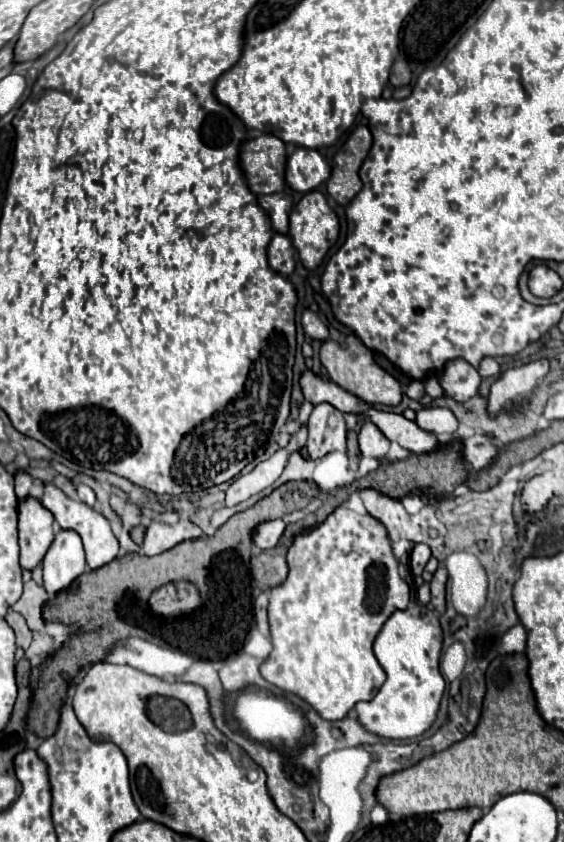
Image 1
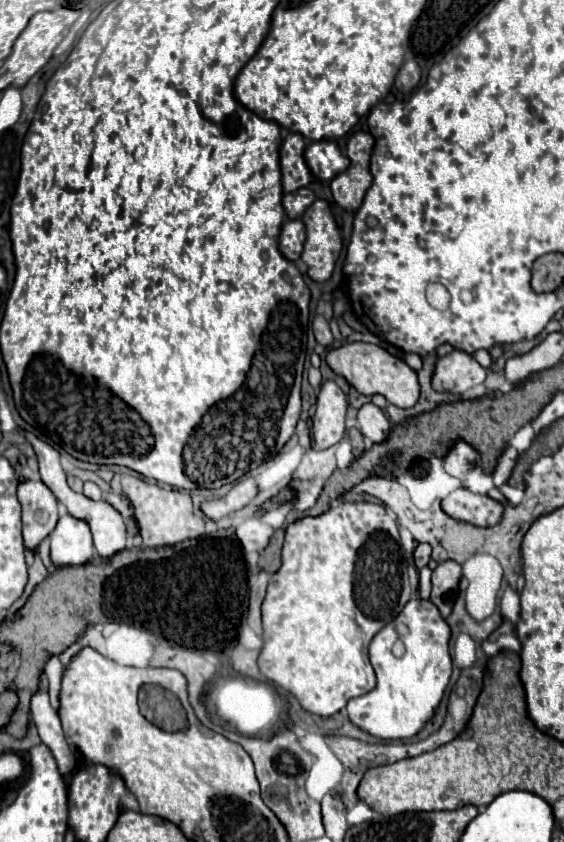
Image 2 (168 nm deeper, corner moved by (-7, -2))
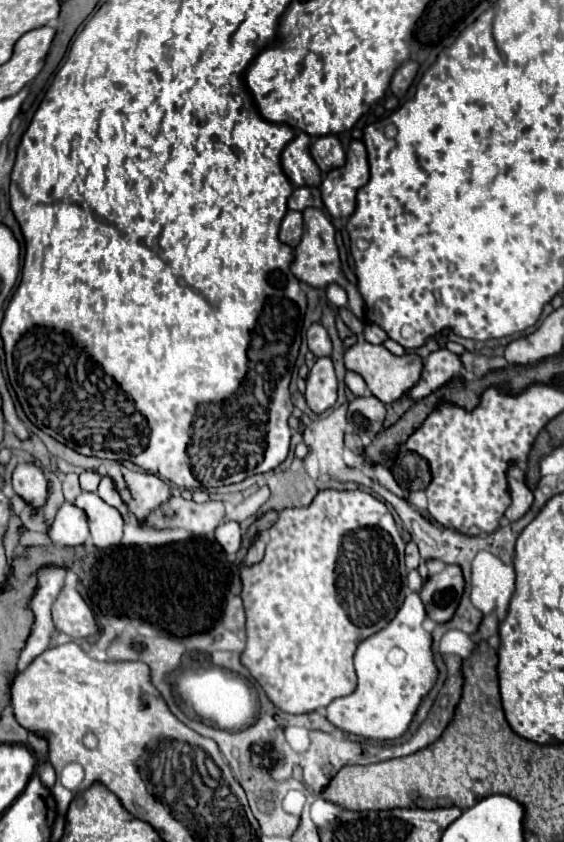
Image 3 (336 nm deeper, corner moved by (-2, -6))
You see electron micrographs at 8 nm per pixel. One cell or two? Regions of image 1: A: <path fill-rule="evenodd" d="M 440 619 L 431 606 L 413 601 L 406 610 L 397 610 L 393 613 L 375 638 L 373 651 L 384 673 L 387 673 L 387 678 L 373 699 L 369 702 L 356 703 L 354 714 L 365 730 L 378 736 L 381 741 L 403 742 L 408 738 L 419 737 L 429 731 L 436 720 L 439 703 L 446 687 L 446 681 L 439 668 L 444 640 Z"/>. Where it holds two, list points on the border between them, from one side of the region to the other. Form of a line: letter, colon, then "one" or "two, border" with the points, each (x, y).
A: one

